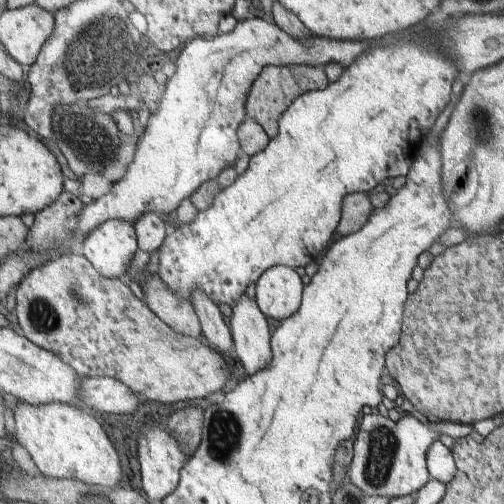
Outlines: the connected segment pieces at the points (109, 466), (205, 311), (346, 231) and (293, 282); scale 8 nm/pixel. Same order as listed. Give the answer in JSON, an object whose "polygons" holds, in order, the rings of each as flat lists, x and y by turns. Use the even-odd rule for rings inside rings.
{"polygons":[[[19,402,14,413,14,425,15,440,32,454,36,466,45,476,112,489,126,484,119,452,115,450,101,422,88,410,67,403,52,402,33,406]],[[195,289,190,298,202,324,203,338,221,354,229,352,234,338,218,304,203,289]],[[353,193,343,198,342,221,336,230,335,238,359,232,359,229,369,222,374,210,367,194]],[[285,265,270,268,255,285,254,299,259,308,269,318,279,321,299,310,306,288,299,272]]]}

